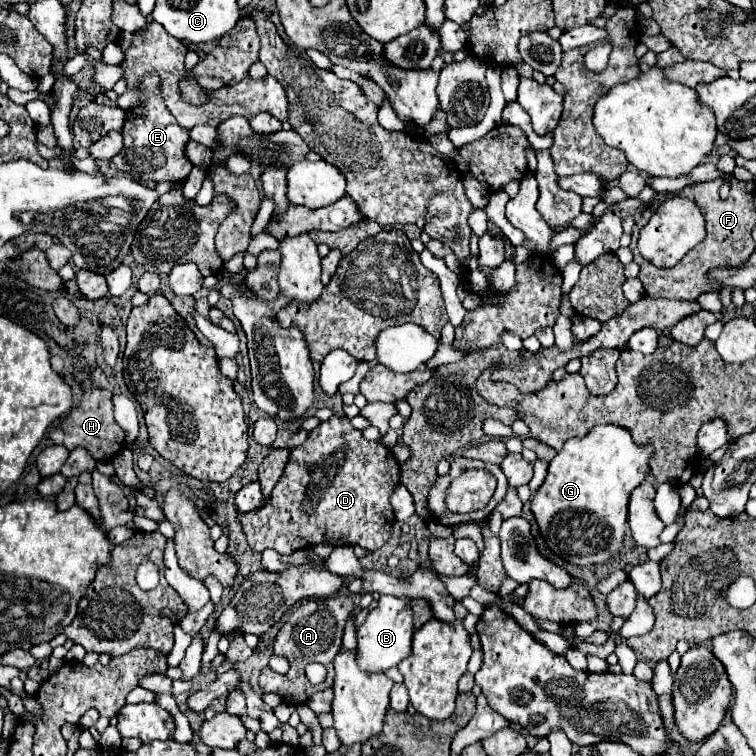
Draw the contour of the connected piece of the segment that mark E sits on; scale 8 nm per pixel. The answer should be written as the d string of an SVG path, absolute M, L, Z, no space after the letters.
M149 76L149 80L141 84L141 90L145 92L145 98L137 108L127 110L123 126L125 148L117 156L113 156L113 164L129 180L135 182L183 182L193 170L193 164L185 156L189 130L181 128L177 120L173 120L173 114L165 108L165 102L161 100L159 84L157 80L153 80L153 76Z

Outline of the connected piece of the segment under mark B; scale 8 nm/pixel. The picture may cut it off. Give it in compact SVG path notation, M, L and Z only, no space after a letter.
M381 596L377 608L369 612L365 622L357 628L357 664L361 670L369 674L383 674L389 668L397 666L405 656L411 652L411 638L413 638L413 616L409 608L409 600Z

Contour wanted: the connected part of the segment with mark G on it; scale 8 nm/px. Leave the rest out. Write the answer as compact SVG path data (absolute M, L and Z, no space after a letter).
M599 424L583 438L569 438L563 450L557 452L557 456L551 460L547 478L531 500L531 510L551 550L577 566L611 562L623 548L629 496L633 488L637 488L647 478L649 462L653 456L653 444L637 444L627 428L615 424Z

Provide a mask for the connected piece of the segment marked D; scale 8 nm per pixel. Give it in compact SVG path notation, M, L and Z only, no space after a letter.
M333 416L331 420L321 422L315 430L311 430L305 444L291 450L289 462L279 482L271 490L267 504L247 514L239 513L237 520L243 524L249 546L257 552L273 548L279 554L291 554L295 550L303 550L321 542L329 542L333 546L359 544L365 550L377 550L389 538L391 526L395 522L389 498L397 484L399 464L393 452L377 442L365 440L361 430L355 430L347 418Z

